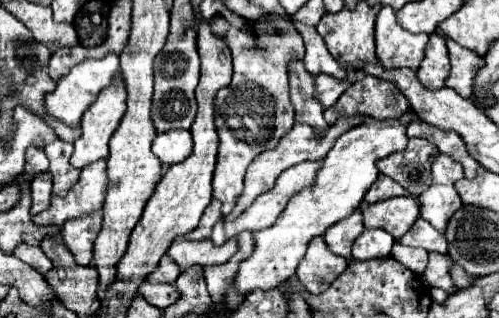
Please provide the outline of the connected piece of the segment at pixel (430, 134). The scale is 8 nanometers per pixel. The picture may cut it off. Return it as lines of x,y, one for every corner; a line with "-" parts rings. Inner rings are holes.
413,121
407,125
407,135
409,137
421,137
421,139
435,143
441,153
453,157
455,161
459,161
463,165
467,179
473,179
475,175
479,175
479,171
483,171
483,167
467,153
463,137
455,131
441,131
441,129
427,125
423,121

